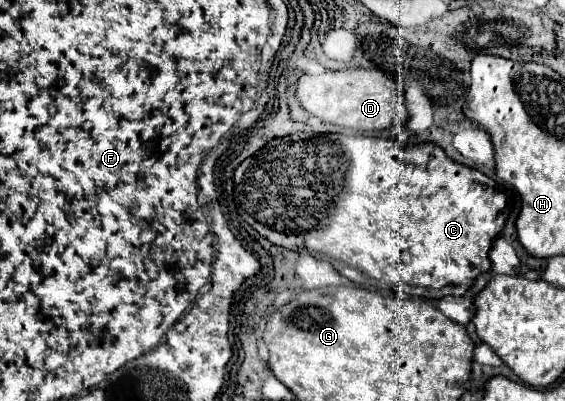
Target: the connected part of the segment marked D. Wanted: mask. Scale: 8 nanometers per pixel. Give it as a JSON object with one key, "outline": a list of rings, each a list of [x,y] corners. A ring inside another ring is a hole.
{"outline":[[[346,69],[326,71],[320,75],[302,75],[298,81],[298,99],[314,117],[354,131],[382,131],[394,125],[408,125],[404,87],[378,69]]]}

